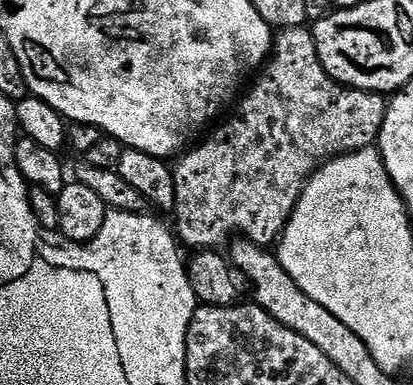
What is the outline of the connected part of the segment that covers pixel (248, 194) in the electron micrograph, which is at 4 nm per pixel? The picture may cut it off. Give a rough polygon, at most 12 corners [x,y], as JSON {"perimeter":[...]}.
{"perimeter":[[285,27],[255,88],[174,164],[184,248],[270,248],[388,100]]}

